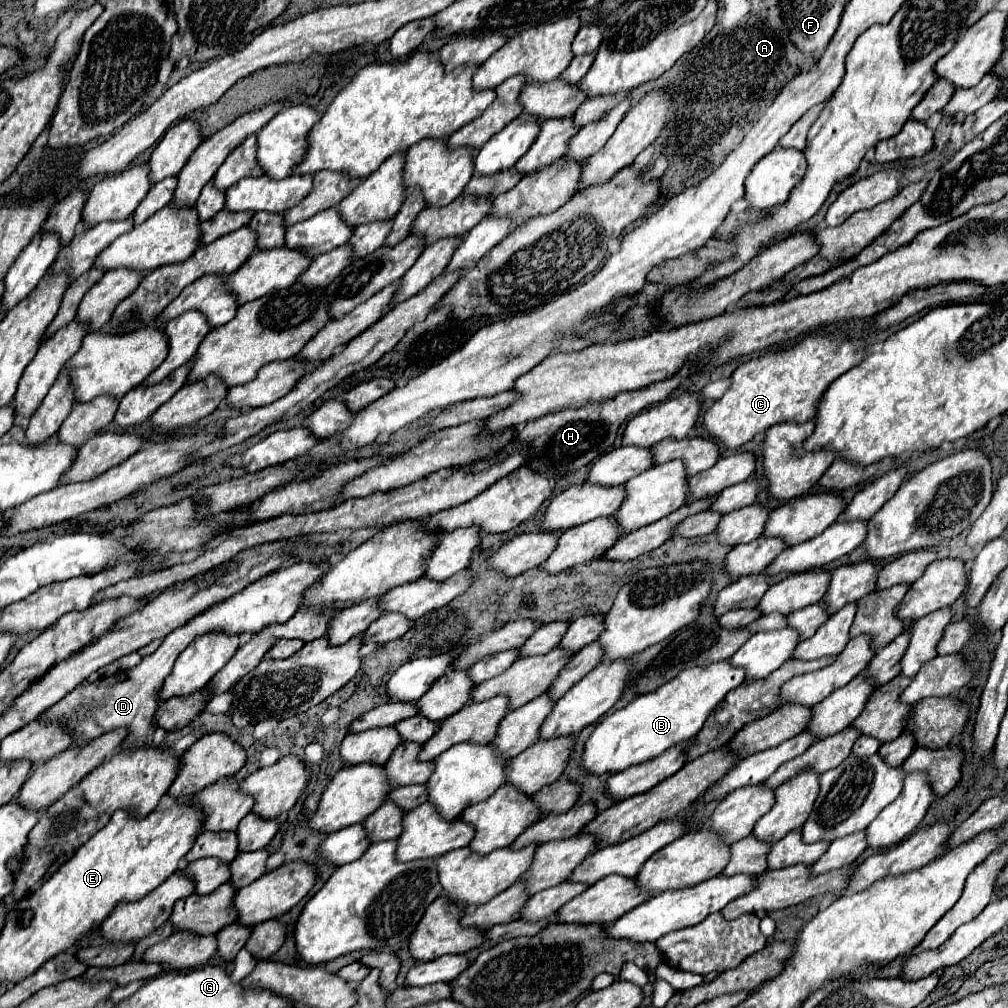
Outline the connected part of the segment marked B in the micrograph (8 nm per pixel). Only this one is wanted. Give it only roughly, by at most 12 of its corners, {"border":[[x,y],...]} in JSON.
{"border":[[730,659],[608,715],[582,767],[618,773],[692,739],[742,685]]}

